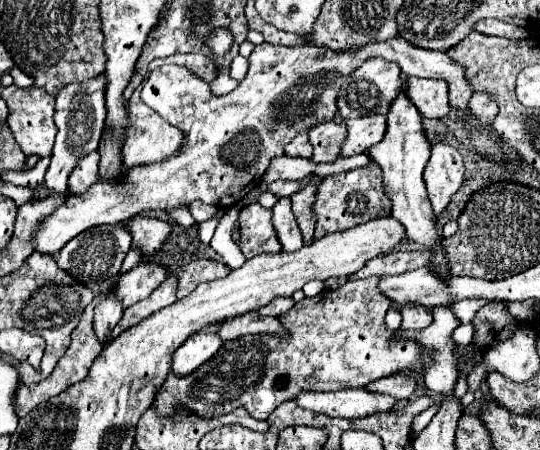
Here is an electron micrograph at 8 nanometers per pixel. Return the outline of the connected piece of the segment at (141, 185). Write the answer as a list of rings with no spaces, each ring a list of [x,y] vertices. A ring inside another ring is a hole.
[[[402,36],[344,52],[332,52],[325,46],[312,44],[288,47],[263,42],[256,45],[248,57],[250,68],[246,78],[228,96],[212,94],[204,80],[196,78],[182,66],[162,66],[150,72],[150,78],[142,88],[142,102],[186,134],[182,152],[178,152],[178,156],[170,156],[170,160],[162,160],[160,164],[128,168],[126,188],[98,180],[98,184],[94,184],[86,194],[68,196],[62,206],[58,206],[50,216],[44,216],[38,224],[38,232],[32,238],[34,250],[54,256],[80,232],[92,226],[124,222],[134,212],[172,210],[182,204],[190,204],[192,200],[220,208],[238,204],[260,184],[270,160],[284,156],[284,146],[298,132],[304,132],[306,128],[310,130],[314,124],[334,120],[338,112],[336,96],[342,84],[364,64],[364,60],[376,56],[398,62],[404,76],[448,80],[450,106],[458,110],[458,116],[468,116],[468,100],[472,92],[464,80],[460,64],[454,64],[446,52],[416,48]],[[306,116],[312,116],[312,122],[300,122]]]

